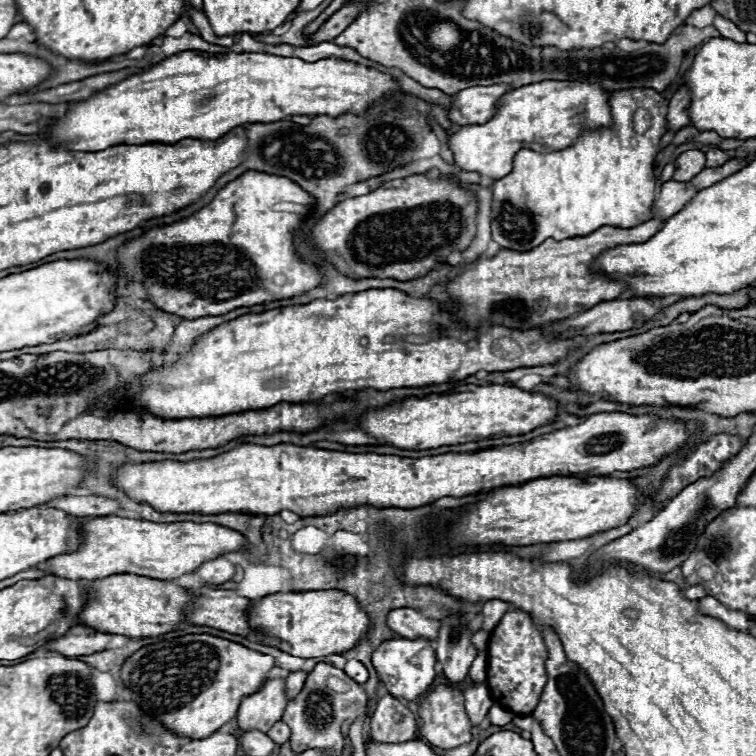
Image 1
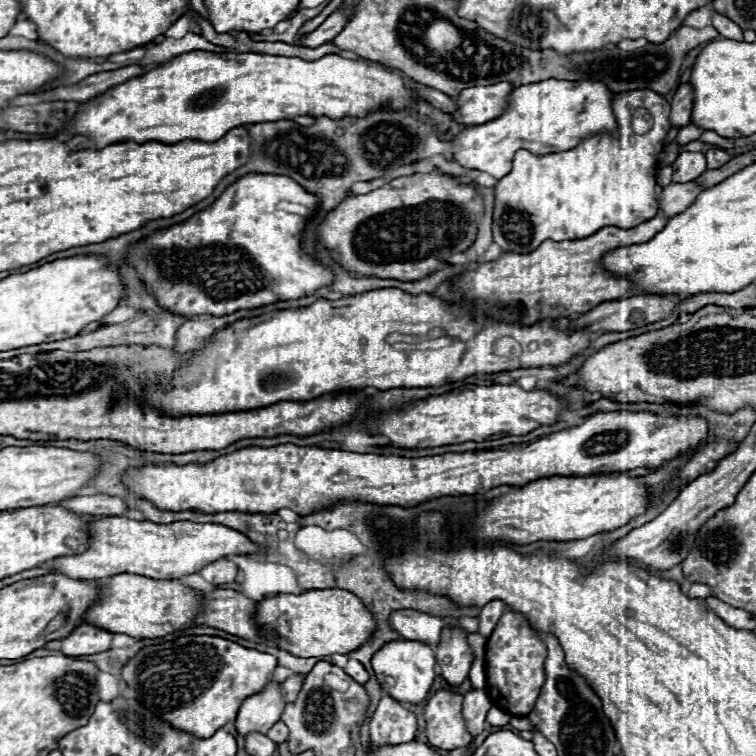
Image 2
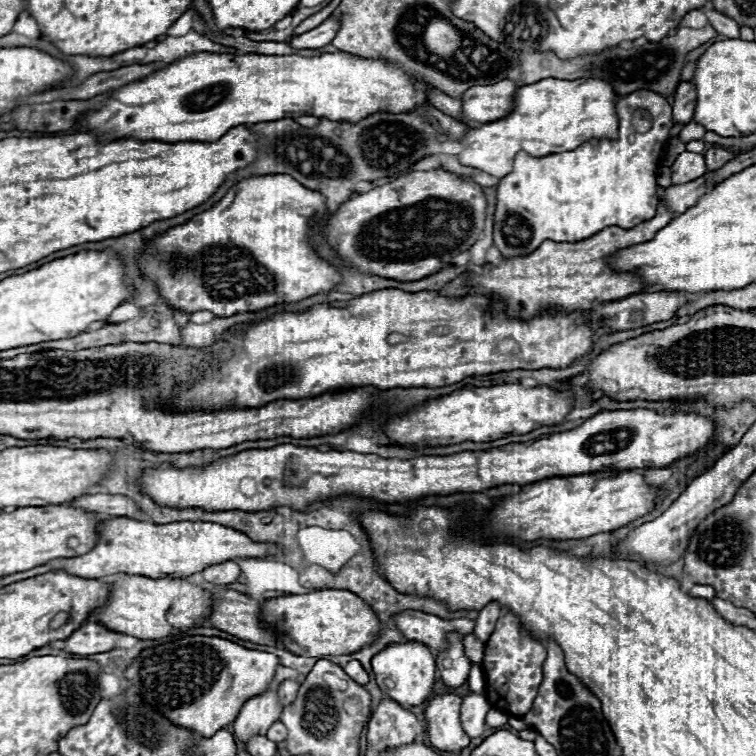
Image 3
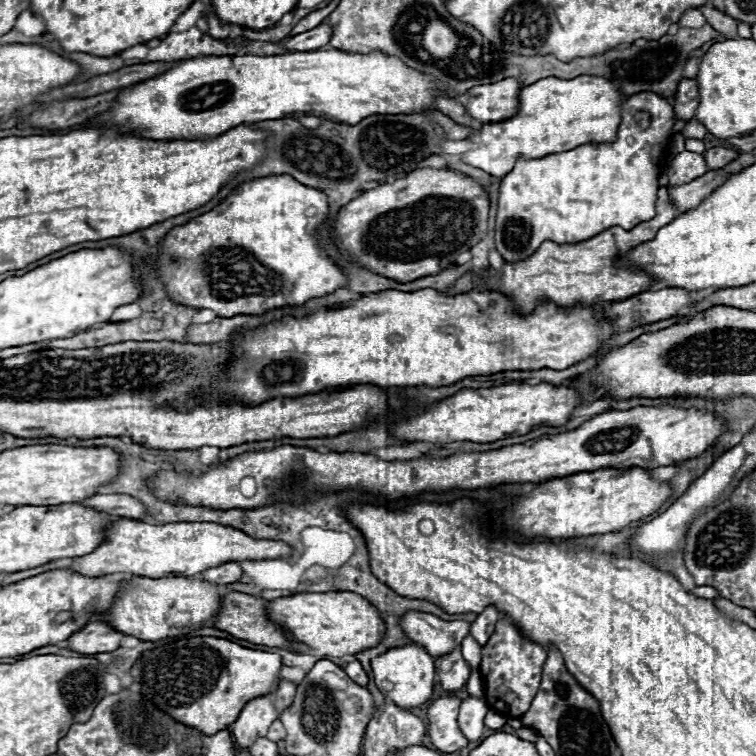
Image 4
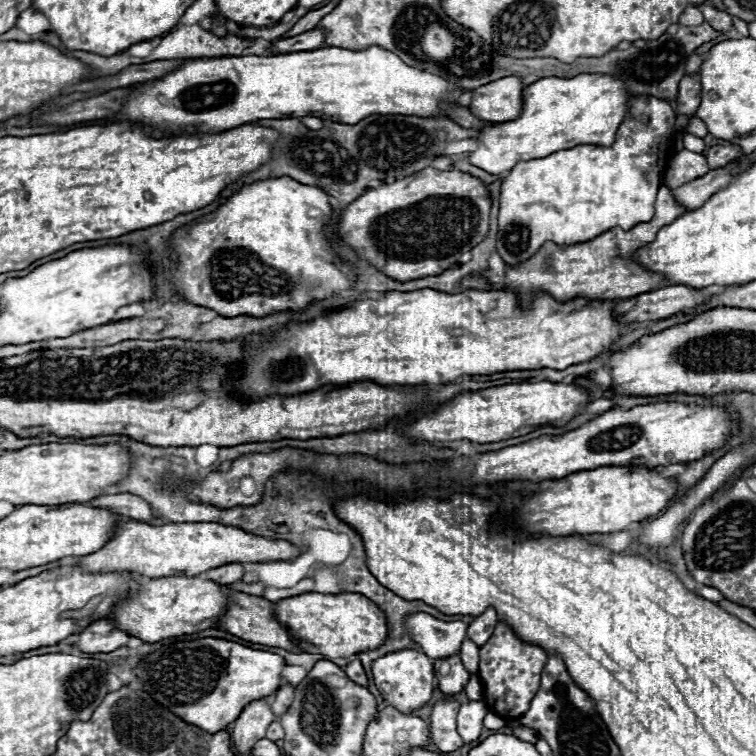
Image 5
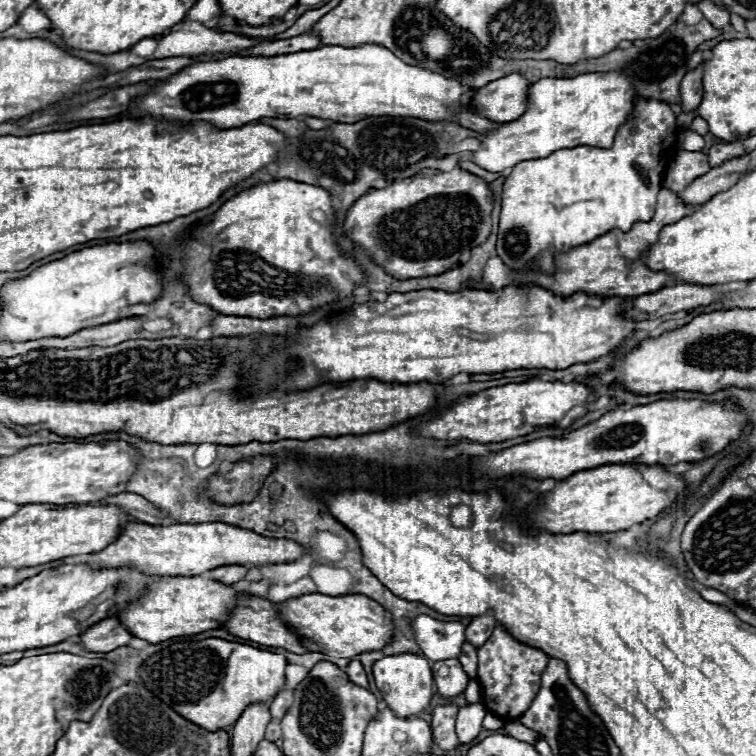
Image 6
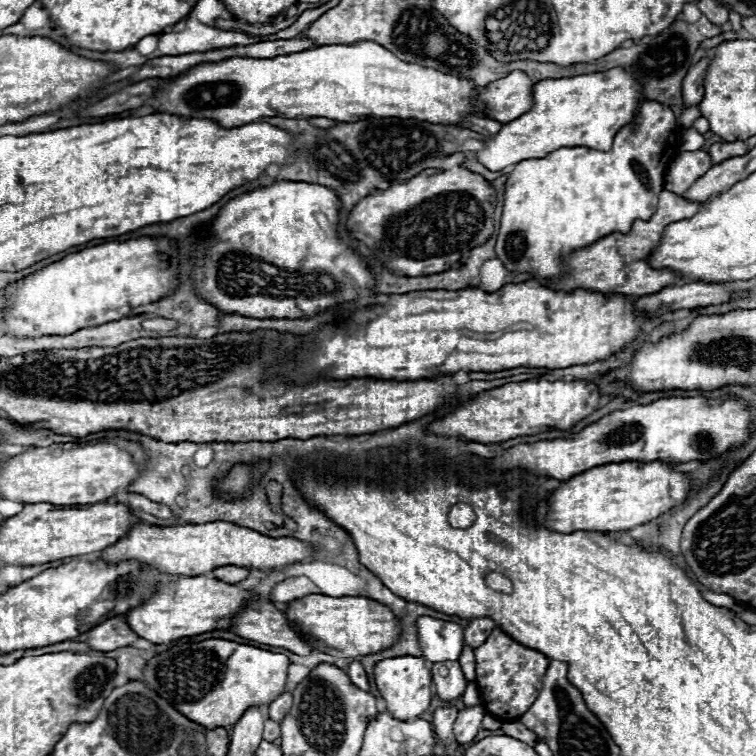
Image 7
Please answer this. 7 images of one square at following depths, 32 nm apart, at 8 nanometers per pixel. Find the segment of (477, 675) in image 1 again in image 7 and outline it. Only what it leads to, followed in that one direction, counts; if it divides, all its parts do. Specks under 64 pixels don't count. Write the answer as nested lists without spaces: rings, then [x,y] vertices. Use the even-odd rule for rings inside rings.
[[[468,682],[466,690],[464,690],[464,704],[466,706],[474,706],[474,704],[480,704],[480,692],[478,692],[478,686],[476,682]]]

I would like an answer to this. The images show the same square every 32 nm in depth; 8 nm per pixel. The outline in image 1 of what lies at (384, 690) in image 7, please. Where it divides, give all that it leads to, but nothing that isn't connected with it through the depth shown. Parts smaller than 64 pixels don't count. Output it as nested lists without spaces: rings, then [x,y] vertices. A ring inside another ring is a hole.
[[[426,638],[386,640],[376,648],[372,662],[378,672],[378,678],[386,684],[386,690],[396,698],[406,698],[406,700],[422,698],[436,676],[436,652],[432,648],[432,642]]]

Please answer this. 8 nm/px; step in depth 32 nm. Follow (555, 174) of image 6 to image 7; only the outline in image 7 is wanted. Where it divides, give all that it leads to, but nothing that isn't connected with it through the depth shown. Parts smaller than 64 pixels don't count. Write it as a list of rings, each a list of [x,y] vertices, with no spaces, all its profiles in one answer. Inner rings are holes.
[[[642,100],[636,112],[636,120],[622,126],[614,138],[614,146],[606,152],[586,146],[566,148],[566,152],[550,152],[544,158],[522,160],[508,174],[504,186],[504,206],[500,218],[500,232],[496,242],[496,254],[510,272],[526,272],[558,280],[564,274],[564,266],[558,266],[558,258],[578,248],[584,248],[610,232],[630,232],[634,220],[646,220],[656,212],[658,194],[664,182],[664,170],[668,166],[666,148],[674,134],[674,112],[654,100]]]

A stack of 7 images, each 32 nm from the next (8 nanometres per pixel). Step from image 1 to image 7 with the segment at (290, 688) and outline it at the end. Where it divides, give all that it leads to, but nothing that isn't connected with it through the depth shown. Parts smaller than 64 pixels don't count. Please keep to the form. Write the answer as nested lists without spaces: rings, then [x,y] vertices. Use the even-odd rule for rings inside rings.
[[[282,692],[270,706],[268,706],[268,712],[270,712],[270,718],[274,722],[282,722],[282,718],[288,714],[292,706],[292,694],[290,692]]]

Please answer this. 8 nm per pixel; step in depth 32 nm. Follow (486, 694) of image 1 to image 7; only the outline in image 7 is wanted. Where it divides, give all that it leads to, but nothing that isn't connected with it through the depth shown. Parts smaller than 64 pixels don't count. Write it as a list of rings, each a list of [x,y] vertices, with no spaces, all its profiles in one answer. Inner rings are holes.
[[[482,704],[462,708],[458,712],[458,718],[454,724],[454,736],[456,736],[458,744],[466,744],[466,742],[472,742],[476,738],[484,716],[486,716],[486,708]]]

